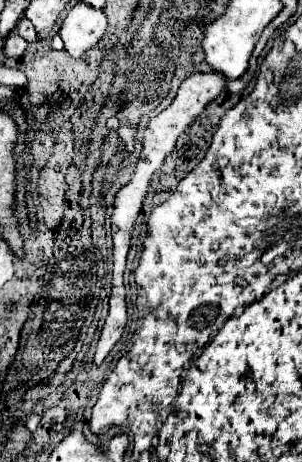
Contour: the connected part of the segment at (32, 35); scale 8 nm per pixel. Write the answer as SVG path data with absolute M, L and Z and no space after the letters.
M22 19L22 21L18 23L18 33L20 33L28 43L36 43L36 41L38 41L36 31L34 31L34 27L28 23L28 19Z

